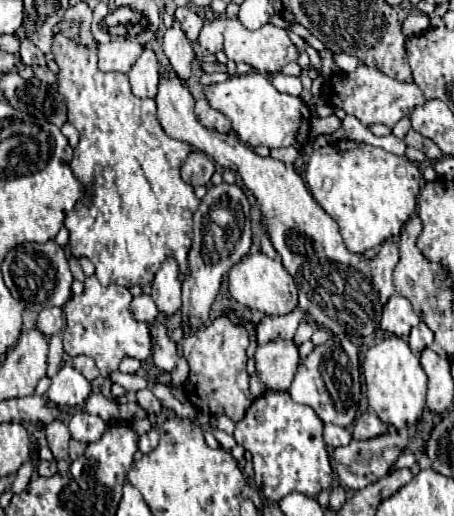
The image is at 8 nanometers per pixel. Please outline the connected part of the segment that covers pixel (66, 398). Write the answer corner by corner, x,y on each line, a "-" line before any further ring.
62,366
48,388
48,398
58,406
82,406
90,394
90,382
72,366

